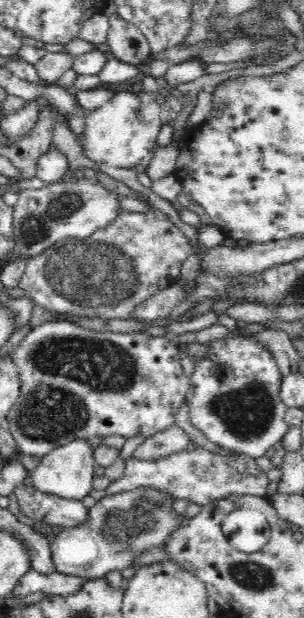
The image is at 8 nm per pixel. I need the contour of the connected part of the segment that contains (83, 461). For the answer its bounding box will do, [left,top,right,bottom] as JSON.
[30,439,95,500]

